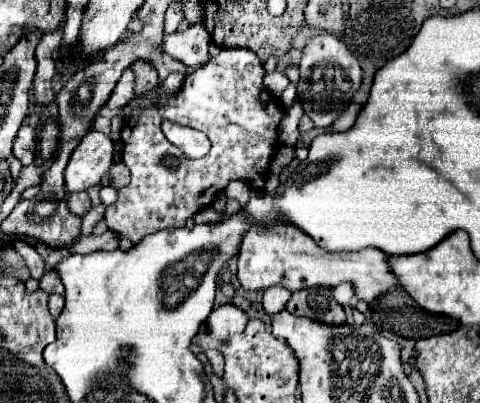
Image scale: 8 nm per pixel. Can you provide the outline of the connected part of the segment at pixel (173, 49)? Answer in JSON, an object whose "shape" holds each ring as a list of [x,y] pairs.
{"shape":[[[192,24],[184,32],[166,34],[160,48],[174,60],[186,64],[188,68],[198,68],[210,60],[208,56],[210,34],[204,24]]]}

